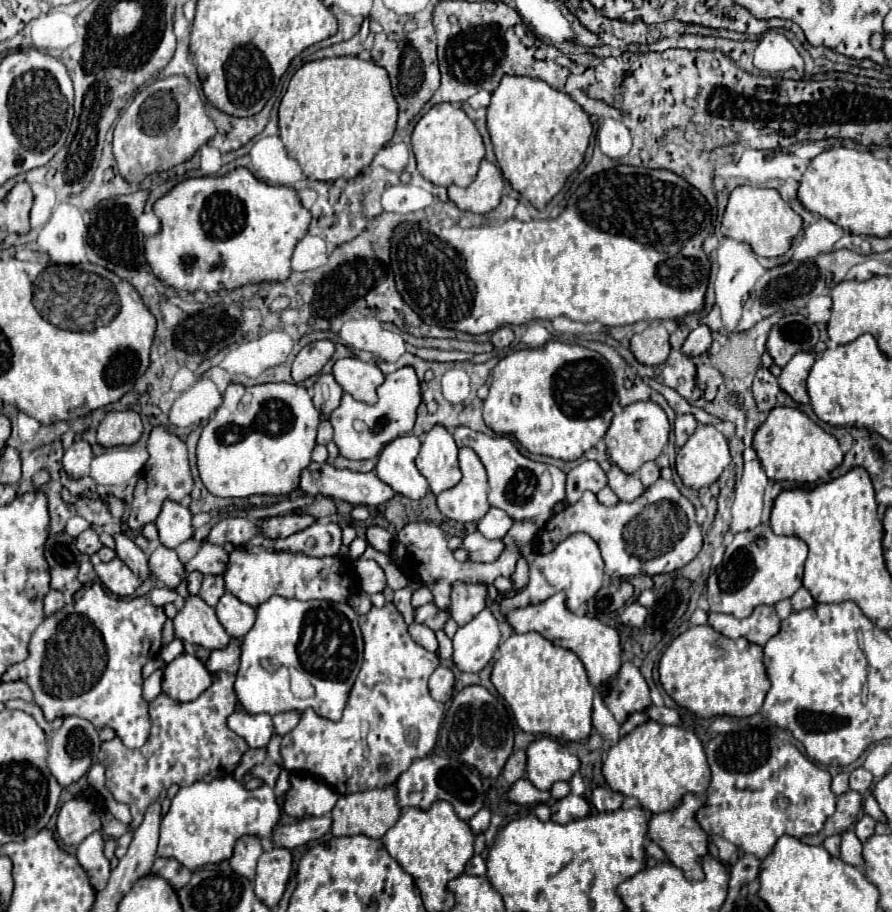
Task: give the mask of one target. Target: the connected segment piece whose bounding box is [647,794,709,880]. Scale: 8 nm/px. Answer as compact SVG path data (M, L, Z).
M685 794L677 808L653 814L651 820L649 820L649 830L647 830L647 836L665 850L667 858L679 870L683 870L689 880L703 880L703 870L701 870L699 860L701 860L701 856L707 854L707 840L709 838L707 838L707 834L701 830L701 826L695 820L695 814L697 814L697 810L701 806L703 806L701 798L697 798L695 794Z

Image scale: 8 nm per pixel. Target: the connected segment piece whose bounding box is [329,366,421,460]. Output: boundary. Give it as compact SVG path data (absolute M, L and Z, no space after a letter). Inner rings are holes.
M403 366L403 368L387 374L385 382L377 388L377 396L379 398L375 404L367 404L367 402L351 398L351 394L343 394L341 404L331 412L329 422L333 424L333 430L335 430L333 442L337 444L341 456L345 456L349 460L375 458L383 450L385 444L389 444L397 436L403 436L413 430L415 418L417 418L417 408L421 404L421 384L419 384L415 368ZM355 420L361 420L367 426L367 430L357 432L353 428Z

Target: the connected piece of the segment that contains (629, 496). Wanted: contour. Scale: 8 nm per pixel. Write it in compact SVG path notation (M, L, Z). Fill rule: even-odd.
M611 464L611 470L607 472L607 482L609 482L611 490L619 496L619 500L625 500L625 502L639 498L643 492L643 484L641 484L639 476L637 474L625 474L615 464Z

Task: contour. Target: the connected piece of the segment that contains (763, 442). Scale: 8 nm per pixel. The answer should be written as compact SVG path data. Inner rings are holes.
M777 406L769 412L767 420L757 428L753 448L761 460L765 474L771 480L815 482L825 480L829 472L843 462L843 450L833 434L825 432L805 412L791 406Z

